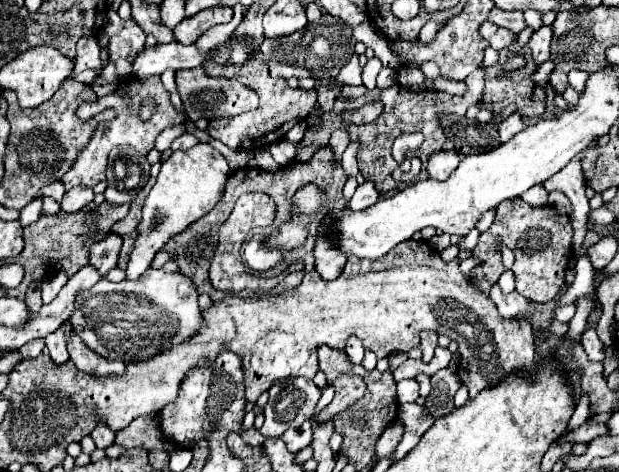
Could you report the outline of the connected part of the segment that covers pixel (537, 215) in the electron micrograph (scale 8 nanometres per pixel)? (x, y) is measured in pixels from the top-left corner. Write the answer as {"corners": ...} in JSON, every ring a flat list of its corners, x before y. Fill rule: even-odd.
{"corners":[[506,200,496,208,494,222,490,230,480,234,478,246,474,250,474,258,484,260,484,266,474,268,474,280,478,288,482,290,482,280,486,284,494,284,500,274,504,272,502,262,498,262,498,238,500,242,506,242,506,246,514,252,516,260,512,264,512,274,516,278,516,292,520,292,524,298,532,302,550,302,556,300,556,296,562,294,564,288,564,274,570,264,572,256,572,226,568,216,560,216,552,206,540,206,534,208,522,200]]}

